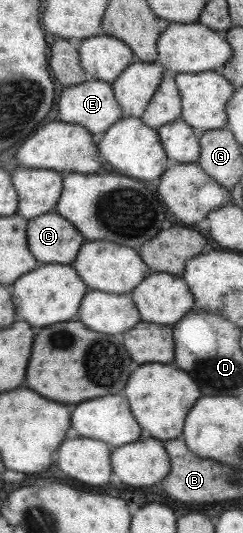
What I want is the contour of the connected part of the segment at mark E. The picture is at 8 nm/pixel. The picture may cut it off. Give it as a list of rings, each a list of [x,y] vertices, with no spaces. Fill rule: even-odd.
[[[88,78],[85,82],[76,85],[63,86],[63,94],[57,102],[57,112],[59,112],[59,120],[85,127],[95,144],[103,138],[104,132],[109,126],[123,118],[121,107],[114,97],[111,83],[93,78]]]

